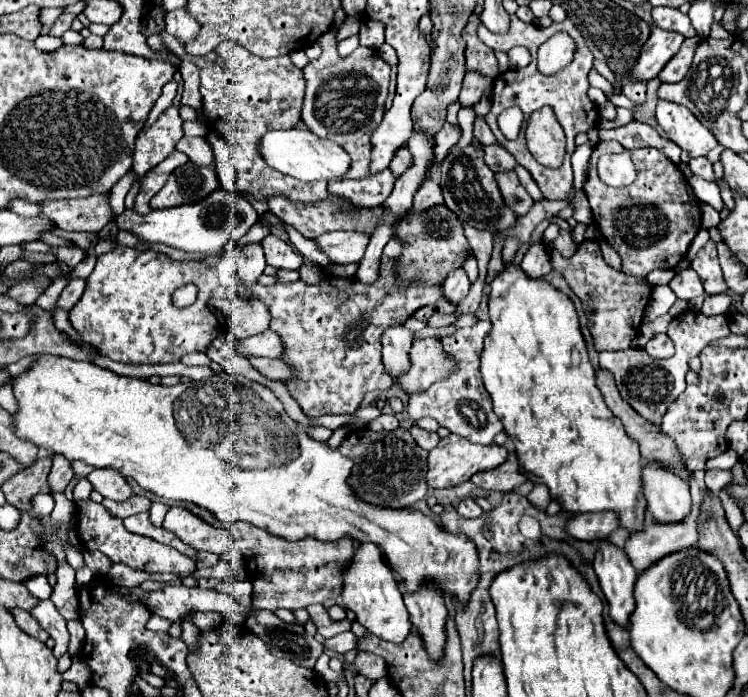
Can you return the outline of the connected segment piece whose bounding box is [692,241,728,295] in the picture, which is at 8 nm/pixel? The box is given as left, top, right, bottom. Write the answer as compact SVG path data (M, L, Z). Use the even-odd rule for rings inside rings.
M708 241L696 255L692 269L700 275L704 289L708 295L716 295L716 293L724 293L728 291L728 285L724 281L720 263L718 263L718 255L716 255L716 243Z

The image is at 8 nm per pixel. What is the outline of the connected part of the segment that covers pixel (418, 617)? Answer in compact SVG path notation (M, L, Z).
M422 587L416 595L404 593L404 605L410 613L410 621L420 631L428 655L438 661L444 651L444 621L448 617L446 599L436 587Z

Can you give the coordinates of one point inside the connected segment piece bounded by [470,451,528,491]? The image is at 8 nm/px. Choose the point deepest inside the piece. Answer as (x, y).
(508, 476)

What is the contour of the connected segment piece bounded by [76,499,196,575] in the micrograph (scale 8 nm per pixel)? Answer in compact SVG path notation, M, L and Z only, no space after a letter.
M82 499L78 501L78 525L76 525L80 543L84 545L84 549L88 551L102 551L110 561L114 563L124 563L136 571L146 571L152 575L158 573L180 573L180 575L188 575L196 569L196 563L188 557L184 557L180 551L176 551L174 547L156 543L154 539L144 539L140 535L132 535L130 531L124 531L122 519L116 519L114 515L108 515L108 511L104 511L104 505L94 503L90 499Z

